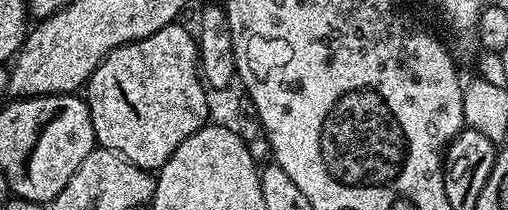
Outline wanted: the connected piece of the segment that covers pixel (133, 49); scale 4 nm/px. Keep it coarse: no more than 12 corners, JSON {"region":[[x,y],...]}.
{"region":[[181,24],[83,87],[96,145],[160,171],[210,121]]}

